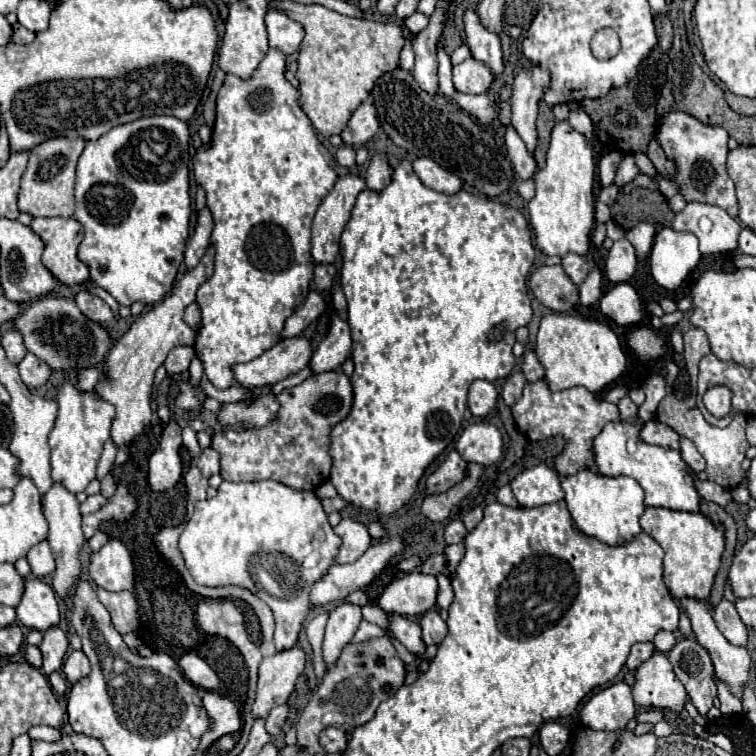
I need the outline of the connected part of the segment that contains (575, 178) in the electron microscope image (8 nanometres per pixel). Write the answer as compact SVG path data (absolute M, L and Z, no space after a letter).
M558 122L552 130L546 166L534 174L536 196L528 202L530 228L538 250L546 256L564 258L568 252L586 256L594 230L594 150L588 140L570 128L568 122Z

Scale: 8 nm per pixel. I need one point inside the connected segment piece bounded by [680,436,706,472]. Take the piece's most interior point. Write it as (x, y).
(691, 456)

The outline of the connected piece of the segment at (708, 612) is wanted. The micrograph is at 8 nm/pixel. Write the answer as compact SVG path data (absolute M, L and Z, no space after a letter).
M684 598L680 600L682 606L686 608L690 620L692 620L692 630L694 630L694 636L698 640L698 644L702 644L702 648L708 650L710 658L712 658L712 664L714 664L714 680L718 682L726 682L728 684L728 690L730 694L734 694L738 700L744 698L744 686L748 682L748 672L750 672L750 654L746 648L740 648L740 646L732 646L722 634L720 630L716 628L714 624L714 618L712 618L712 608L706 600L694 600L694 598Z

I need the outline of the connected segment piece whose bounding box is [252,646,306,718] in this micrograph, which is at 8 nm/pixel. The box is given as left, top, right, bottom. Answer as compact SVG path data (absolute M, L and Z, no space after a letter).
M298 646L262 660L258 668L256 700L252 704L254 718L266 718L274 706L286 704L288 696L294 690L296 678L304 670L304 664L306 656Z

